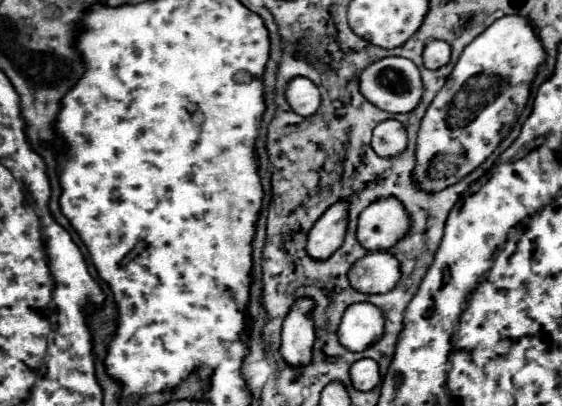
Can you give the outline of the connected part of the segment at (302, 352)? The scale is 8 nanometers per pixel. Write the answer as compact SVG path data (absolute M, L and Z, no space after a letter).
M300 301L300 305L292 307L282 325L280 355L282 361L292 369L304 367L312 359L314 329L312 321L308 321L308 309L312 309L312 301Z

